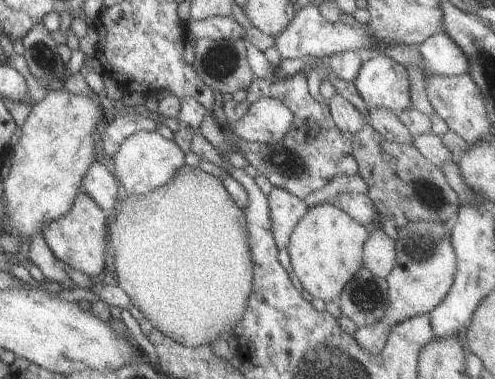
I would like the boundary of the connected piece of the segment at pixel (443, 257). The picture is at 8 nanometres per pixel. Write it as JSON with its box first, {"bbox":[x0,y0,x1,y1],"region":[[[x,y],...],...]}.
{"bbox":[351,220,455,354],"region":[[[422,220],[406,222],[396,230],[395,262],[385,277],[387,283],[387,310],[372,325],[359,326],[351,335],[360,349],[377,354],[385,344],[389,327],[407,317],[429,312],[448,293],[455,272],[455,253],[449,240],[449,227],[441,221]]]}

